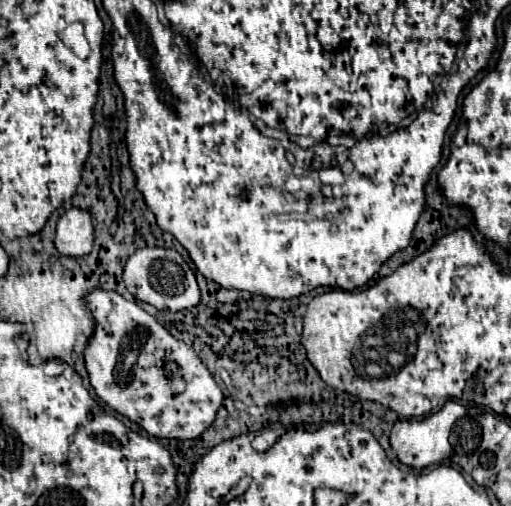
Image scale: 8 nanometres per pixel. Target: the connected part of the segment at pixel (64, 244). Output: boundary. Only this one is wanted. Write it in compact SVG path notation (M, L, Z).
M71 207L57 221L55 247L67 257L83 257L93 247L93 217L89 211Z

